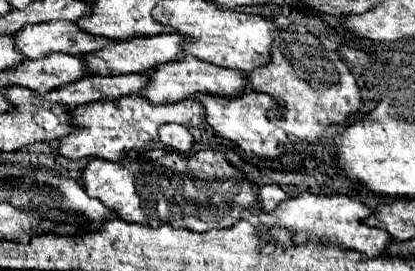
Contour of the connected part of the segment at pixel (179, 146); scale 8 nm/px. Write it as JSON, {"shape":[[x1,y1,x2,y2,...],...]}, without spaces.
{"shape":[[165,124,163,128,159,128,159,136,167,150,173,150,179,154,189,154,195,146,193,134,179,124]]}

